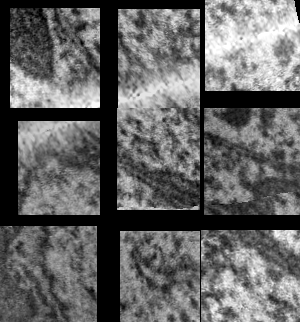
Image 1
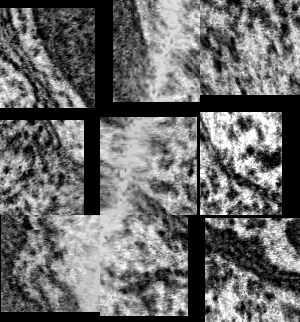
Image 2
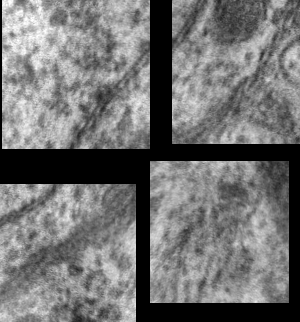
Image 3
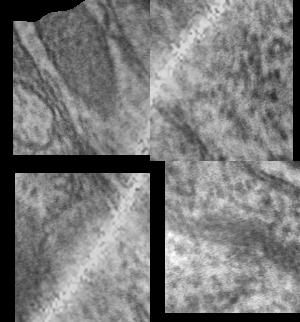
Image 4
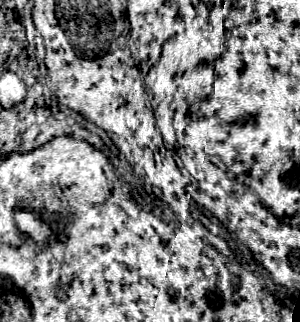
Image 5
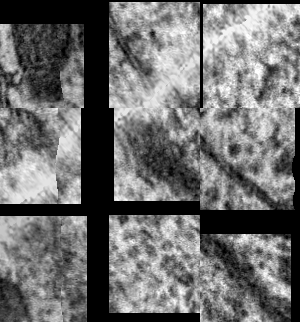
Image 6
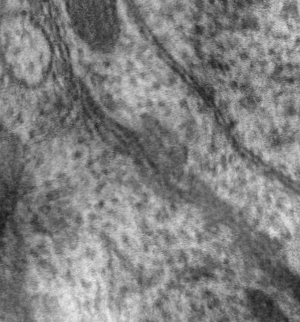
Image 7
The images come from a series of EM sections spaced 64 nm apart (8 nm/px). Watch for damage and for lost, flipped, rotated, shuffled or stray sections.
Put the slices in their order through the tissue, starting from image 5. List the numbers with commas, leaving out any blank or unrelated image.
5, 6, 3, 7, 4, 1, 2

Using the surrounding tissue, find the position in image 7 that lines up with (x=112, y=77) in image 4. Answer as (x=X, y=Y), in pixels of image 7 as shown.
(x=118, y=33)

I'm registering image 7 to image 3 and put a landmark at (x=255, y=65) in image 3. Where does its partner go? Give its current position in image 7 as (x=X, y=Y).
(x=73, y=63)

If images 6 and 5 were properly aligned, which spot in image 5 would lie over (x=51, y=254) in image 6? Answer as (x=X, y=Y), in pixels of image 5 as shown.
(x=53, y=251)

